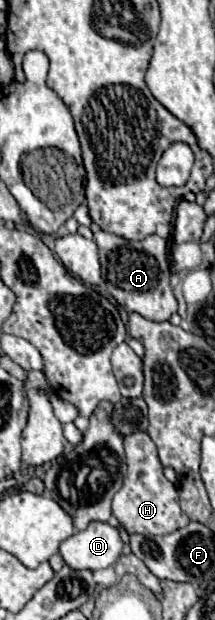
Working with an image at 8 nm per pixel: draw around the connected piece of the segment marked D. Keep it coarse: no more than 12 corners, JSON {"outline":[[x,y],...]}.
{"outline":[[92,521],[60,545],[64,563],[104,569],[122,553],[120,531]]}

